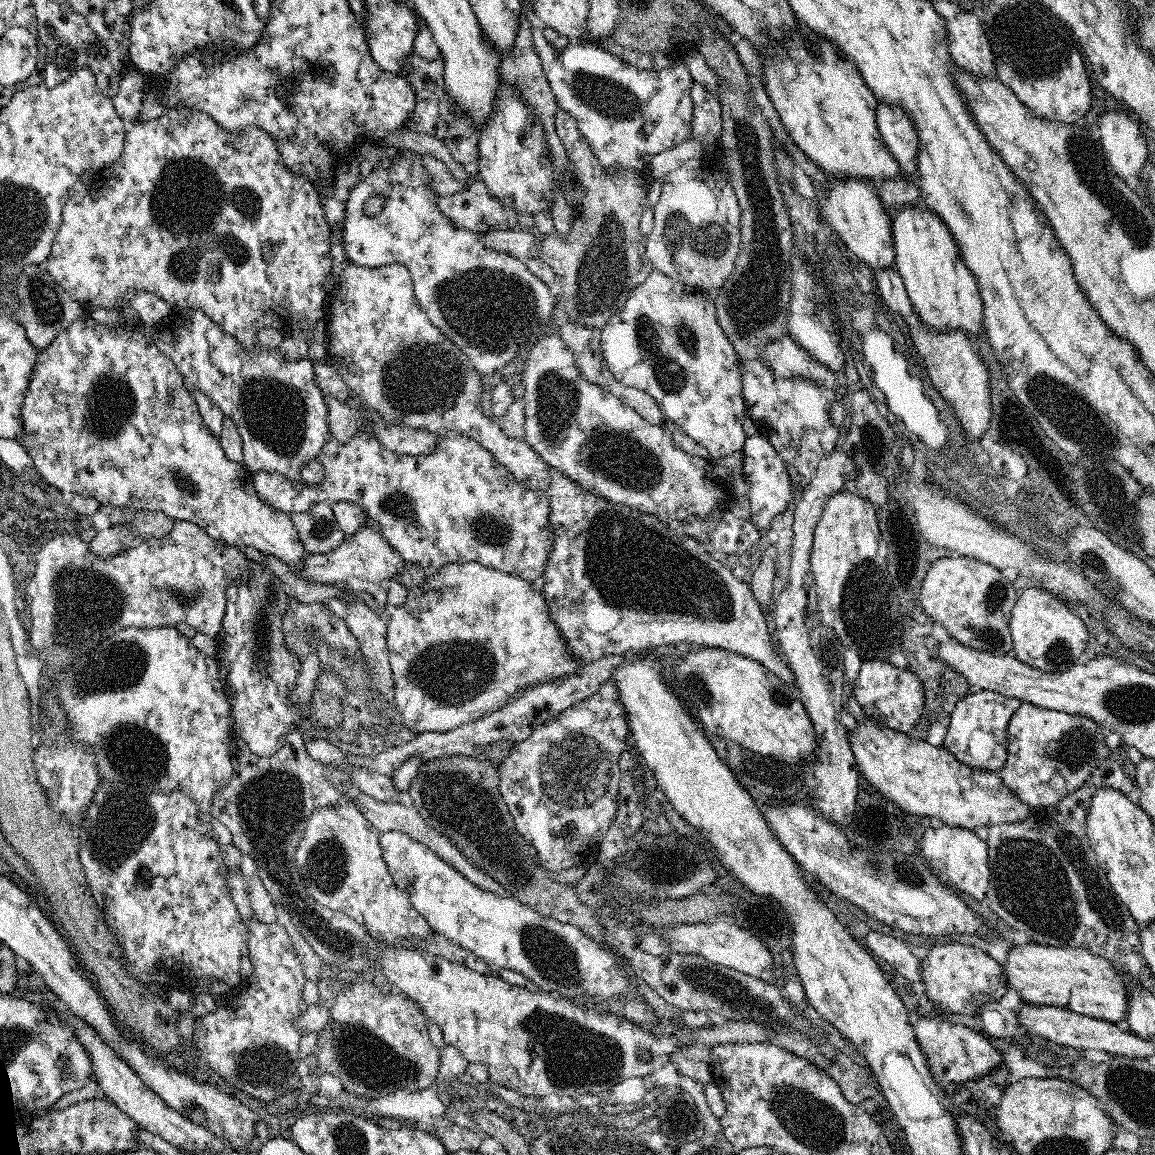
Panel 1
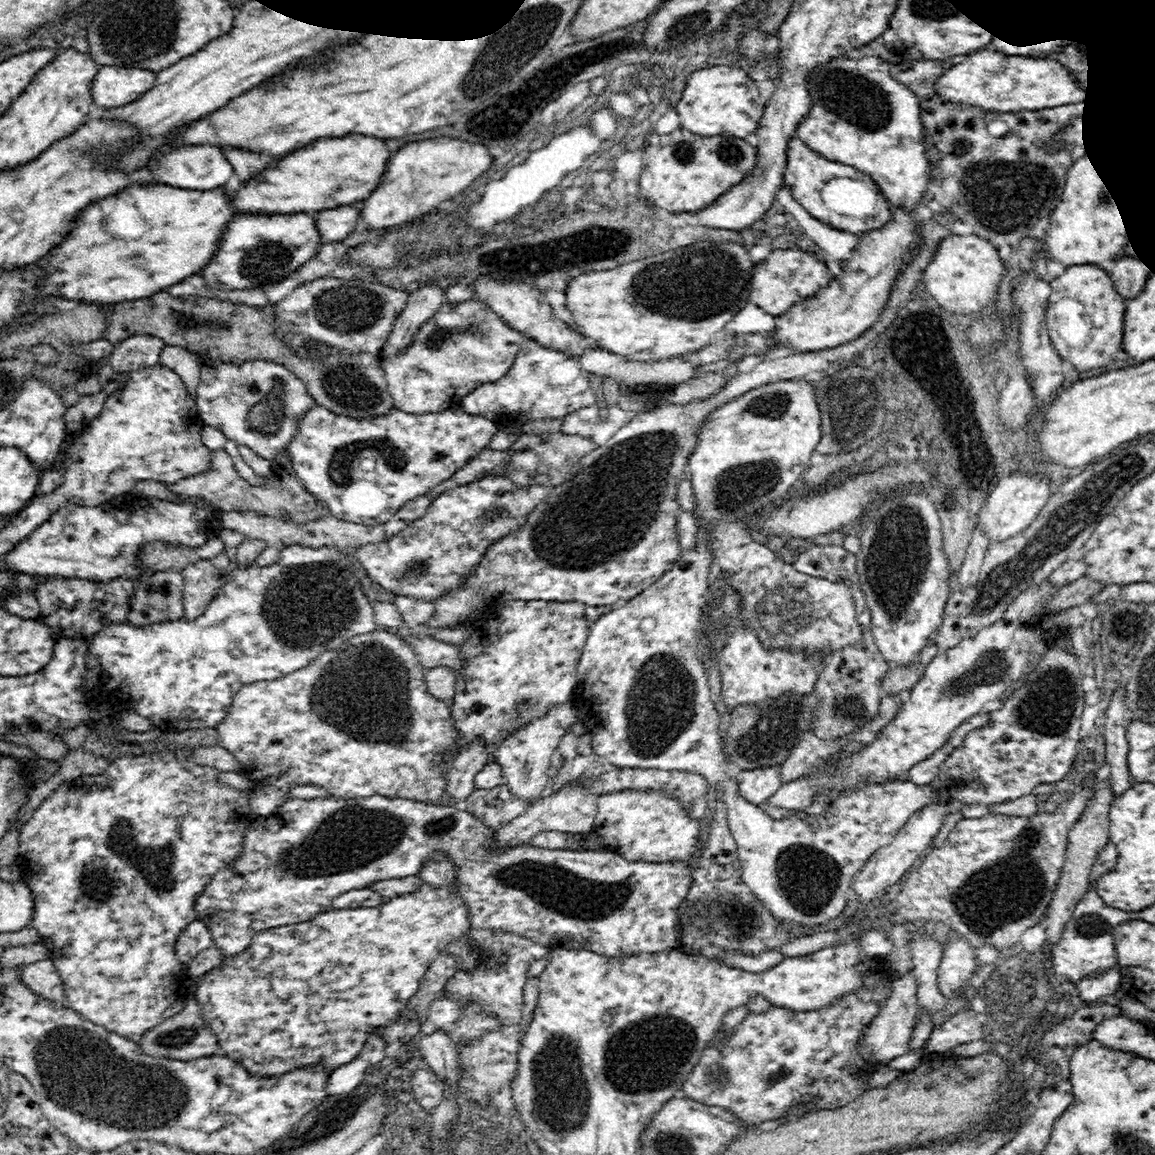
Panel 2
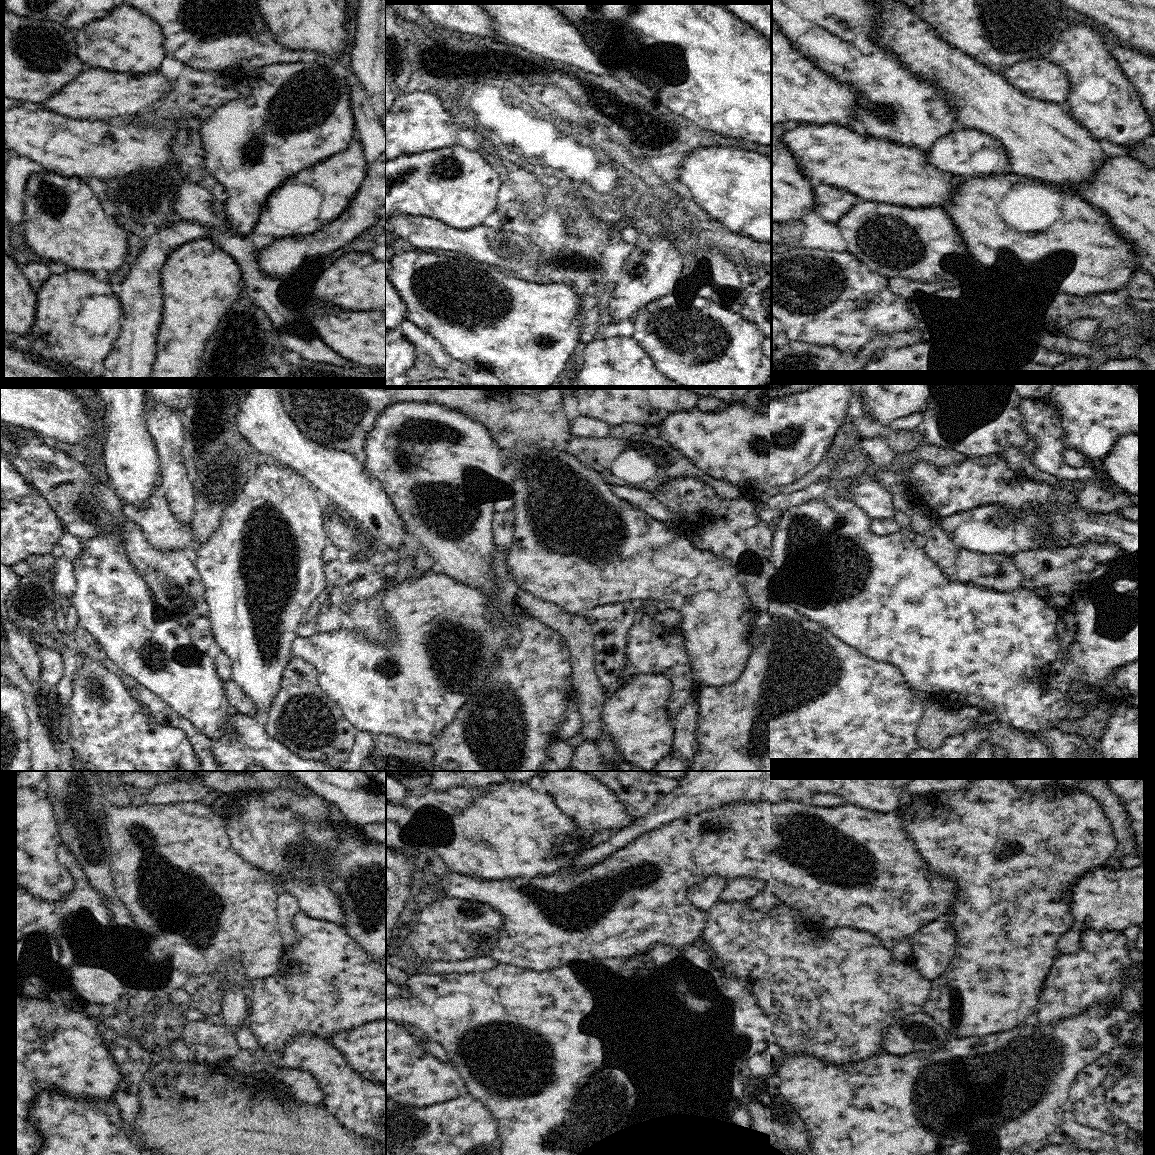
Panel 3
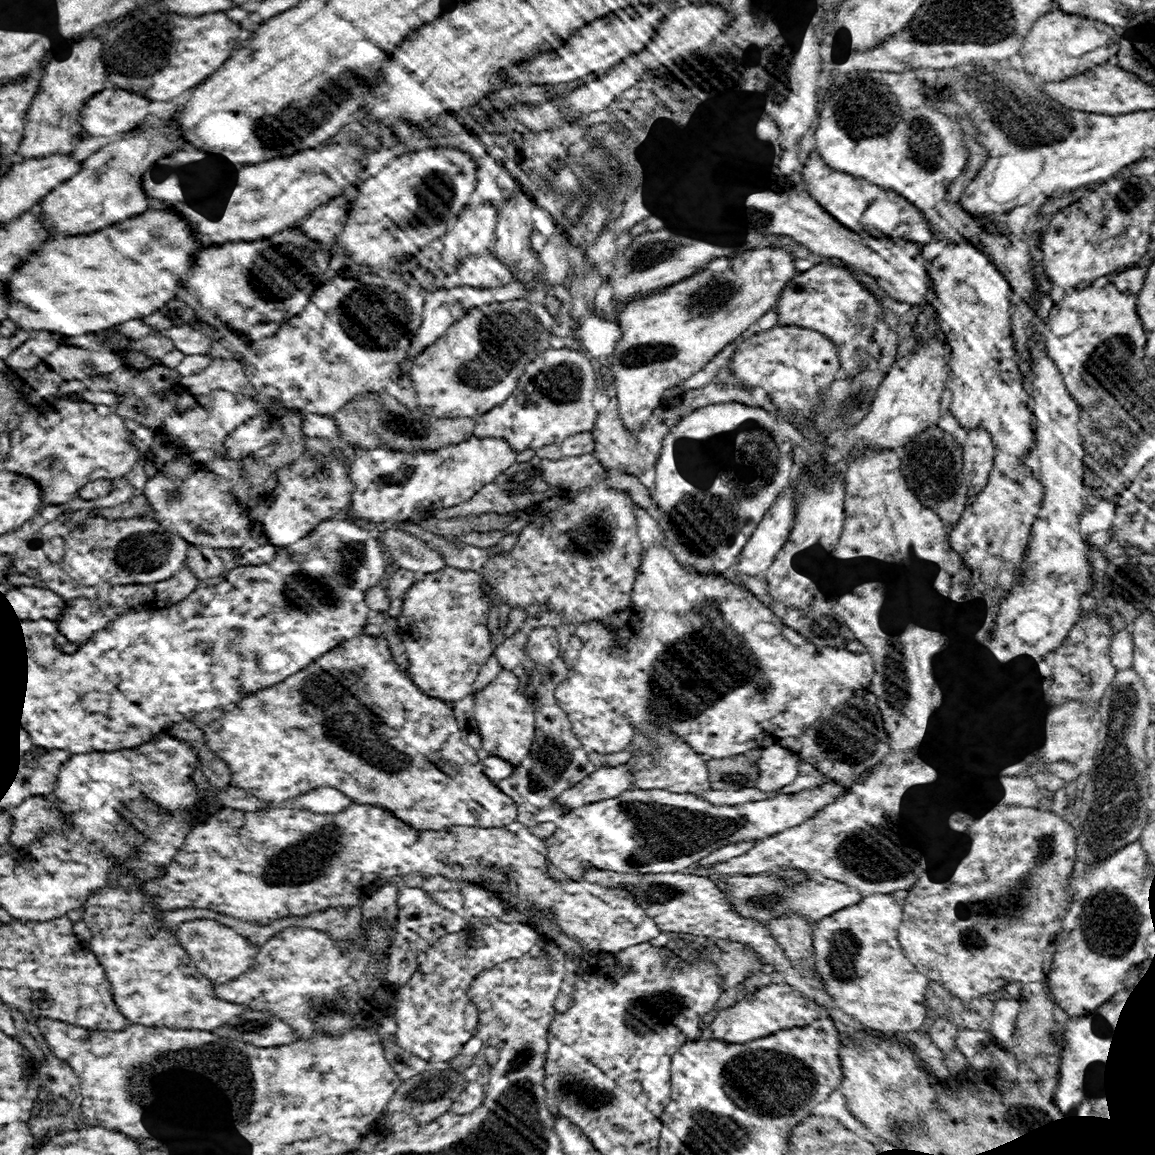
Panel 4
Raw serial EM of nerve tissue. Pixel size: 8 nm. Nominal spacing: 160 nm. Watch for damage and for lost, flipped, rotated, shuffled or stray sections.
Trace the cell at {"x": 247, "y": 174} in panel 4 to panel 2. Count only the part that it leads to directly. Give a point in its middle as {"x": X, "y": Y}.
{"x": 334, "y": 172}

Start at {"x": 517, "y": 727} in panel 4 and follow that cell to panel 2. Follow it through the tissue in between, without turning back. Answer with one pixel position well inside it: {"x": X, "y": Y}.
{"x": 526, "y": 754}

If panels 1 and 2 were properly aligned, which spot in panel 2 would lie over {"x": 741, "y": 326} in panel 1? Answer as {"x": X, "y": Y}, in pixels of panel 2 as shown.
{"x": 356, "y": 389}

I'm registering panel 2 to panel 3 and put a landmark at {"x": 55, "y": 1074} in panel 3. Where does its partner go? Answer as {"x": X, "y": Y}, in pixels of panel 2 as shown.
{"x": 1135, "y": 1059}

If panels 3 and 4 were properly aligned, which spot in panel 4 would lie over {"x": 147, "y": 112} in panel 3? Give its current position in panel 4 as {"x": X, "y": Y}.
{"x": 1039, "y": 109}

